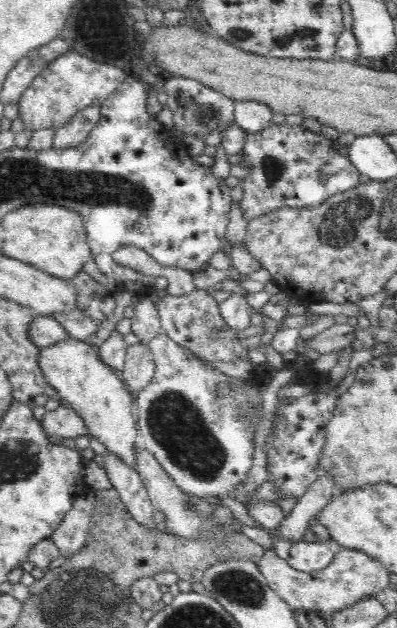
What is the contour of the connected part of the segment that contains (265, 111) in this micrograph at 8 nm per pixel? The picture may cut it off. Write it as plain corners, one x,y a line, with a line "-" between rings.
257,100
236,101
235,124
239,124
247,132
265,130
272,124
274,111
264,102

